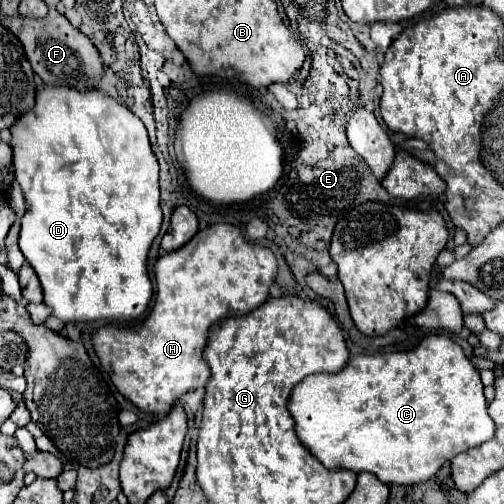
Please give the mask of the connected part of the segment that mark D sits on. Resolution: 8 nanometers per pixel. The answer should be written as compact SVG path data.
M43 85L37 91L35 105L29 113L21 115L11 125L11 147L13 147L13 167L15 167L15 179L21 185L27 211L21 221L21 235L19 235L19 249L29 261L29 265L37 271L41 285L43 285L43 295L45 303L53 309L51 315L59 317L63 323L71 321L107 321L107 323L125 323L131 321L133 317L139 317L141 313L147 311L147 305L153 295L153 287L147 275L147 253L161 229L161 207L159 207L159 165L157 157L151 151L147 129L141 123L137 115L133 115L125 105L117 103L113 97L109 97L105 91L91 89L87 93L77 91L75 87L65 87L65 85Z

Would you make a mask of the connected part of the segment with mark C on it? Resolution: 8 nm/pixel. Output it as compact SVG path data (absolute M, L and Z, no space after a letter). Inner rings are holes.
M429 335L411 351L357 355L337 373L305 377L291 391L289 411L301 443L325 467L343 467L355 473L369 471L387 485L423 483L431 479L445 461L495 435L495 423L487 413L479 371L447 335Z

